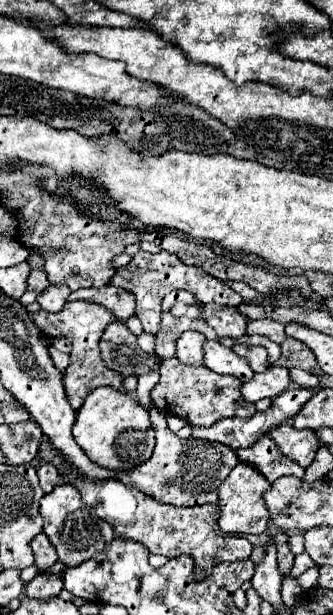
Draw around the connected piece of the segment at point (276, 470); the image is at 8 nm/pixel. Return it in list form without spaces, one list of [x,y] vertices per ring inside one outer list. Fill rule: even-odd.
[[[265,434],[255,446],[251,448],[243,448],[235,452],[239,462],[245,462],[253,468],[257,468],[269,482],[275,482],[281,476],[297,476],[303,478],[305,468],[301,468],[299,464],[295,464],[293,460],[289,460],[287,456],[281,456],[277,444],[273,444],[273,438],[269,434]]]

